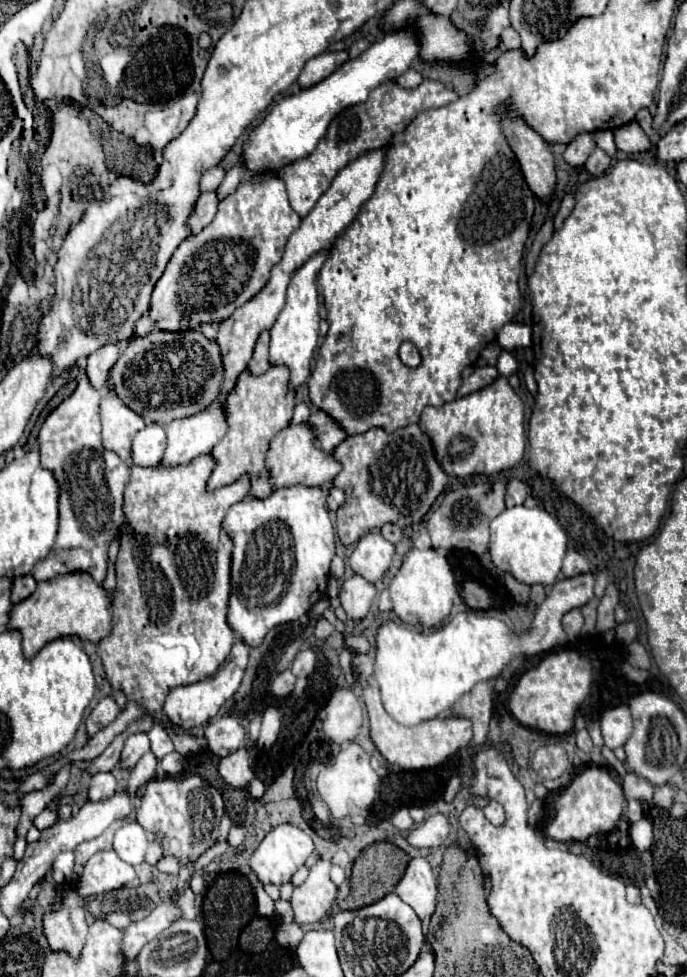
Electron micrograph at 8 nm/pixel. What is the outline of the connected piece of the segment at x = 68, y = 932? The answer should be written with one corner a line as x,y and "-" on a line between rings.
75,889
67,891
61,899
61,909
43,917
45,937
53,951
65,951
73,959
79,959
87,937
87,915
83,899
75,895

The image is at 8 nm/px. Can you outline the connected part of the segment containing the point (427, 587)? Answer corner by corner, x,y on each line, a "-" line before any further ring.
411,549
403,559
399,573
393,577
389,585
389,595
393,601
393,613
409,625
423,625
423,627
437,627
443,619
449,617
453,599
457,595
457,585
449,561
439,555
435,549

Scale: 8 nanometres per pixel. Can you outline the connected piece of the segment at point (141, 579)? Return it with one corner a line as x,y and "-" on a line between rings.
201,455
183,467
133,467
131,481
125,487
123,511
129,533
121,539
115,565
117,589
113,601
113,629
99,643
97,655
103,661
111,687
123,691
129,701
137,701
145,713
161,713
171,689
213,675
227,659
235,641
235,633
227,627
231,539
223,535
221,521
233,503
249,495
249,475
243,475
233,485
207,491
205,483
211,475
211,467
215,467
211,455

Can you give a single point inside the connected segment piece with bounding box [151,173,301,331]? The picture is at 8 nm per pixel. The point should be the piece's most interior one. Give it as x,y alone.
211,274

